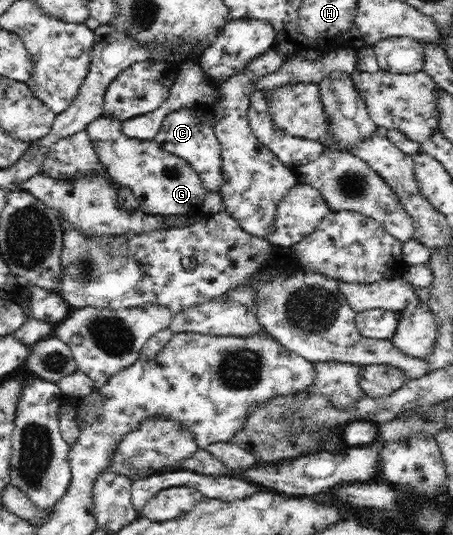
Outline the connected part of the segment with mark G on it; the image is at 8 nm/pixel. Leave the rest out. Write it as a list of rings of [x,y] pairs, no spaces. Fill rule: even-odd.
[[[108,114],[91,121],[85,127],[85,134],[91,139],[100,161],[110,176],[116,182],[130,187],[135,192],[144,214],[197,216],[202,213],[203,202],[208,190],[200,174],[194,171],[187,161],[162,149],[154,140],[140,140],[127,136],[124,133],[122,122]]]

